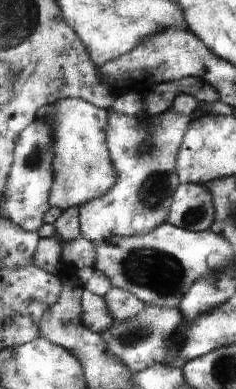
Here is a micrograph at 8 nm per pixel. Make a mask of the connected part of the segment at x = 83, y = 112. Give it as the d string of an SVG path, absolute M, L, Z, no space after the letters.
M78 97L59 100L55 105L45 110L43 118L54 125L54 138L56 141L54 147L55 185L50 197L53 207L61 208L63 211L67 211L72 207L82 208L87 202L102 197L112 187L115 187L118 175L108 146L110 114L111 112L108 109L95 106L94 103L89 103L87 100Z

